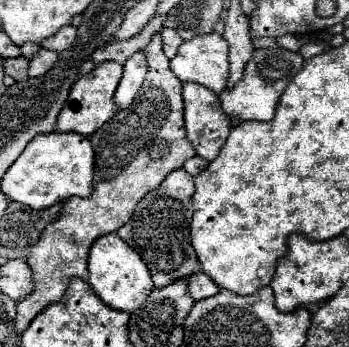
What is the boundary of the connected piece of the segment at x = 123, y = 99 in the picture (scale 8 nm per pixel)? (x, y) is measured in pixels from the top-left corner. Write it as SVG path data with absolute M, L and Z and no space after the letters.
M138 51L124 63L124 73L122 73L118 89L114 93L114 103L116 103L118 111L124 111L132 105L138 89L142 87L144 77L146 77L146 59Z

